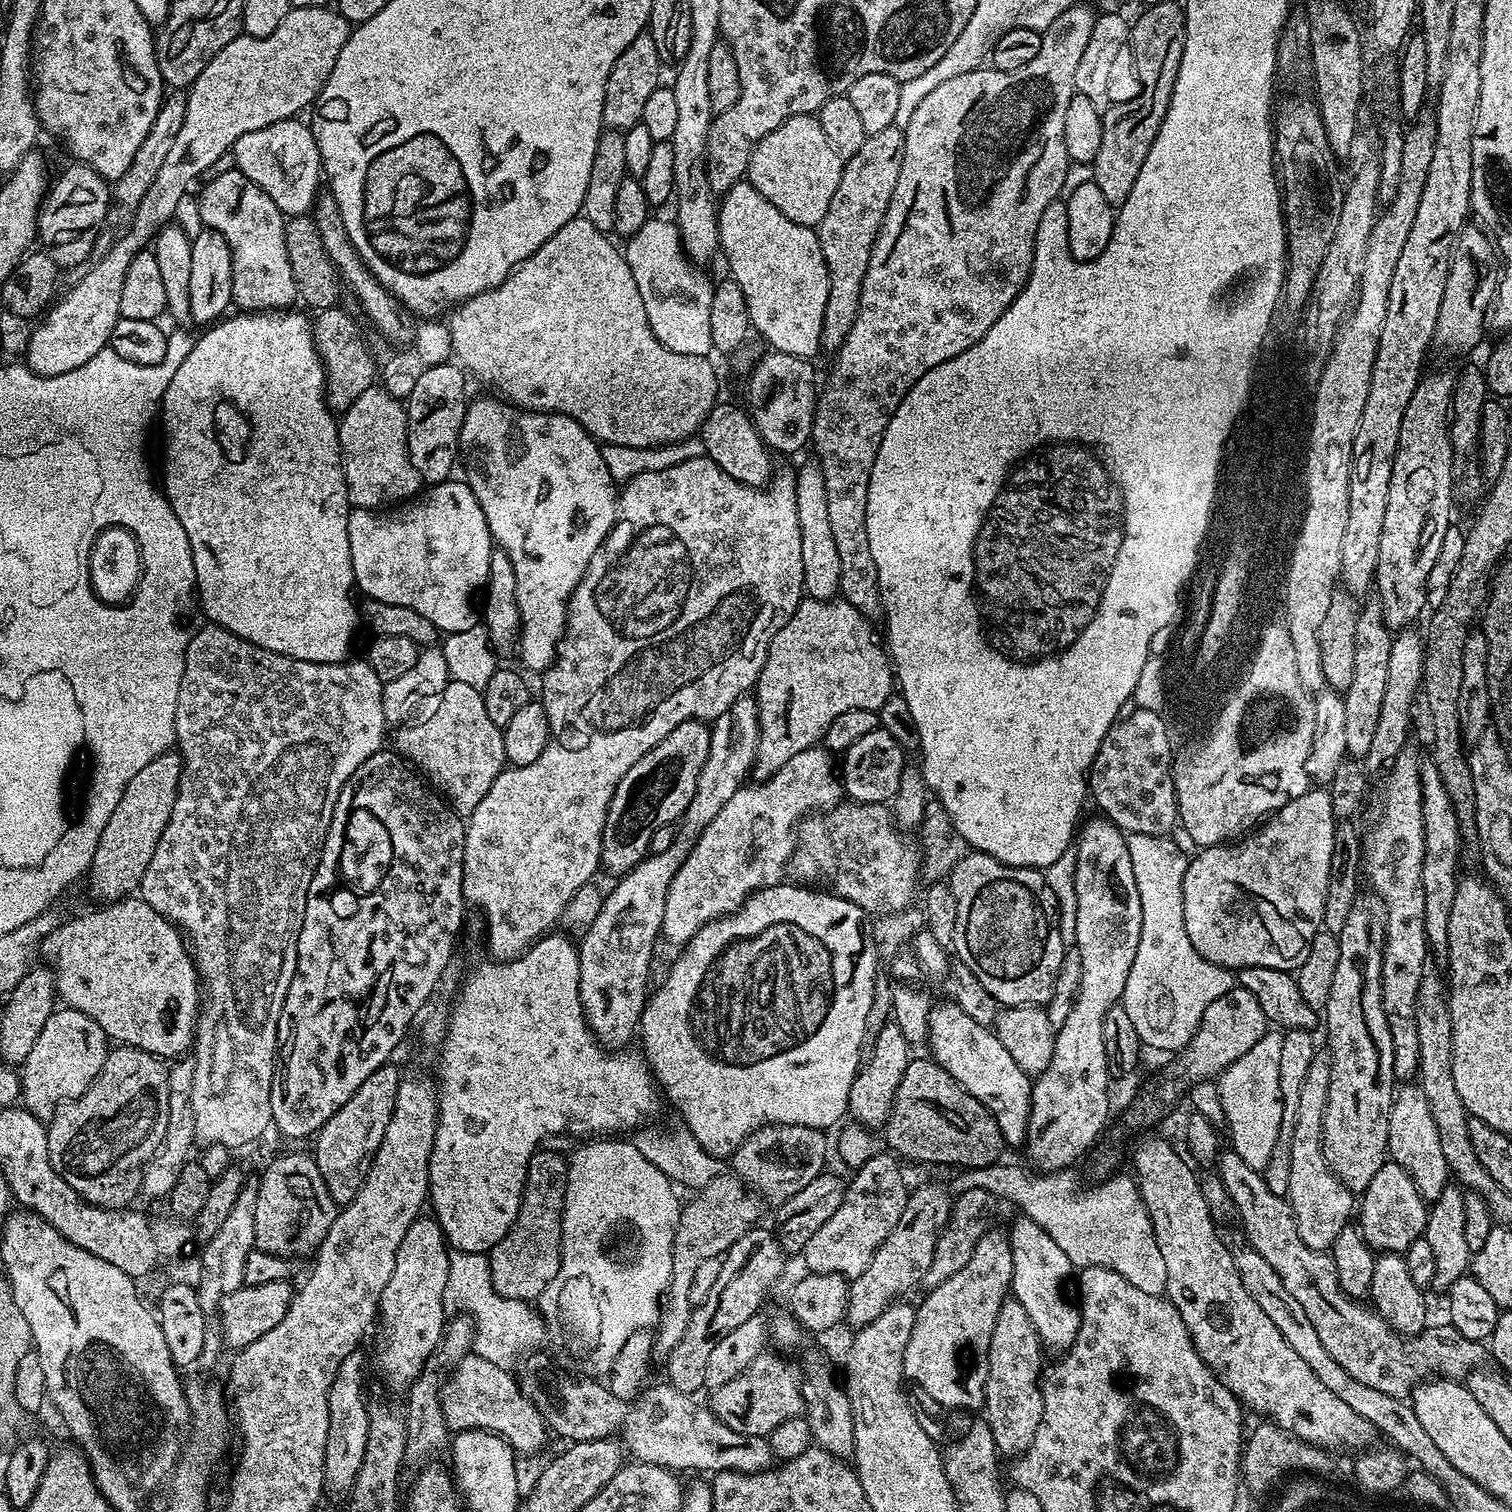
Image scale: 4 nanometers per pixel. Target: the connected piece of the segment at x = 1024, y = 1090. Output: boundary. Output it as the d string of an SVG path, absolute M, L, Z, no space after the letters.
M945 1002L937 1003L929 1014L929 1036L927 1047L932 1047L931 1059L950 1074L960 1085L998 1122L998 1130L1002 1134L1005 1145L1023 1145L1028 1134L1028 1119L1030 1118L1030 1106L1032 1105L1032 1085L1027 1072L1023 1072L1010 1058L1006 1046L998 1042L995 1031L991 1027L974 1022L965 1014L957 1004Z

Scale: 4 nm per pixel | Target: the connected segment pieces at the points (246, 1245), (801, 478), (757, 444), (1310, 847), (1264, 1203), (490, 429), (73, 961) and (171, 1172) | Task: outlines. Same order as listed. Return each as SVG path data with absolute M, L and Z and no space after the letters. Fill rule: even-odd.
M245 1183L238 1194L237 1202L231 1207L230 1214L219 1227L218 1234L203 1245L204 1253L200 1256L200 1281L194 1287L198 1294L198 1302L202 1306L202 1314L212 1318L220 1311L220 1303L234 1290L244 1286L242 1270L246 1270L246 1258L250 1258L252 1249L256 1247L254 1238L254 1206L258 1206L259 1183Z
M819 463L804 464L795 471L798 520L802 530L802 578L804 591L811 599L830 600L839 593L842 562L838 559L838 546L834 543L834 530L830 526L830 509L826 502L826 478Z
M724 402L717 403L700 427L698 436L704 442L704 451L708 459L714 461L722 470L726 470L730 478L751 488L764 488L774 475L774 456L752 425L751 415L743 407L740 408Z
M1312 786L1298 798L1286 802L1286 806L1282 806L1279 812L1275 813L1263 827L1253 831L1247 838L1241 839L1239 842L1216 844L1213 848L1199 849L1195 853L1197 856L1193 855L1189 859L1188 869L1182 882L1182 914L1186 922L1186 934L1190 934L1190 942L1194 946L1194 950L1198 950L1198 954L1202 954L1202 958L1206 958L1206 962L1214 962L1229 970L1239 970L1250 966L1266 966L1270 970L1295 973L1297 969L1300 969L1302 964L1306 962L1307 955L1310 954L1315 936L1321 932L1324 926L1328 883L1334 878L1334 861L1338 856L1338 849L1334 846L1337 823L1338 817L1334 810L1332 792L1324 786Z
M1231 1150L1221 1151L1215 1168L1225 1194L1232 1199L1240 1215L1239 1227L1248 1239L1249 1246L1258 1250L1266 1262L1270 1262L1274 1274L1282 1278L1282 1286L1290 1290L1292 1297L1301 1304L1306 1318L1310 1318L1330 1358L1334 1358L1334 1362L1338 1362L1338 1366L1342 1366L1350 1378L1358 1378L1358 1382L1373 1390L1382 1390L1382 1394L1390 1394L1390 1398L1408 1400L1429 1377L1460 1382L1477 1371L1484 1359L1489 1359L1489 1349L1481 1341L1458 1334L1450 1322L1433 1323L1418 1338L1405 1338L1395 1332L1387 1320L1381 1318L1367 1303L1345 1294L1338 1282L1331 1255L1314 1250L1302 1242L1291 1203L1285 1197L1274 1194L1257 1169L1246 1166L1246 1162L1242 1162L1242 1158Z
M503 398L491 399L473 399L468 405L468 413L460 431L462 464L468 467L466 482L478 498L478 506L482 506L482 514L486 514L486 522L490 526L490 534L495 547L501 548L506 554L510 554L510 562L514 562L516 601L520 607L520 639L518 641L520 660L530 671L543 674L555 662L556 648L564 637L564 628L568 624L568 599L574 594L582 574L586 574L586 566L590 566L590 558L594 558L598 546L602 546L606 534L610 534L610 530L616 521L618 484L617 481L613 480L610 470L606 470L601 445L574 418L563 416L560 412L533 412L526 408L517 408L515 404L510 404Z
M139 898L114 900L100 906L97 912L88 912L85 916L76 916L70 921L67 919L42 941L39 955L42 960L44 956L43 963L52 969L52 974L56 978L56 995L59 1003L94 1018L94 1022L98 1022L98 1026L102 1026L102 1030L107 1034L109 1041L120 1046L146 1050L151 1056L161 1058L169 1058L168 1056L172 1056L171 1058L183 1057L187 1053L184 1051L187 1048L189 1051L193 1047L196 1038L196 1019L200 1017L200 1005L202 1003L200 974L196 970L196 962L192 958L192 953L180 929L175 924L171 924L165 916L158 914L154 910L154 906L150 906L146 901Z
M180 1058L169 1067L168 1085L170 1086L170 1114L166 1122L166 1134L162 1134L162 1142L158 1142L158 1150L146 1162L142 1182L141 1193L146 1197L160 1196L167 1198L170 1190L174 1190L174 1182L178 1182L178 1174L182 1174L182 1166L190 1163L188 1156L192 1152L192 1144L197 1141L194 1130L194 1066L195 1059Z

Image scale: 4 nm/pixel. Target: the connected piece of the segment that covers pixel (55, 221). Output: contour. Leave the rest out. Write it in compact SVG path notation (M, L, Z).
M72 162L57 180L55 177L50 191L44 197L44 205L40 207L38 240L43 251L54 258L57 268L76 268L91 254L104 228L109 203L109 181L103 180L89 164Z

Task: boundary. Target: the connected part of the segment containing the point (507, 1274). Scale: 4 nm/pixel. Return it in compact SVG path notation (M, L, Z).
M537 1150L526 1170L524 1193L520 1199L518 1218L510 1229L487 1253L490 1282L502 1298L539 1301L548 1283L560 1269L560 1231L564 1217L564 1195L568 1181L568 1160L556 1152Z

